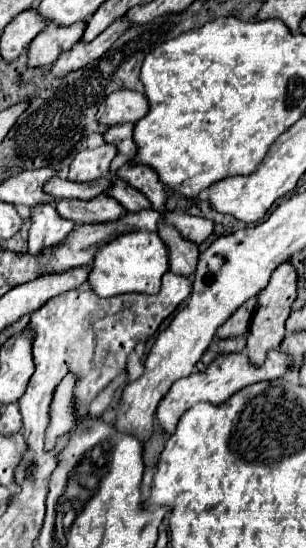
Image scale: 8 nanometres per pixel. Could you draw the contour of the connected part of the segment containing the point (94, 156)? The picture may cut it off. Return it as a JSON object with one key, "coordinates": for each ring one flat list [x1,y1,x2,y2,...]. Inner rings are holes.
{"coordinates":[[101,144,93,150,81,150,69,166,69,180,73,182,91,182,97,178,109,178,109,164,117,154,113,144]]}

